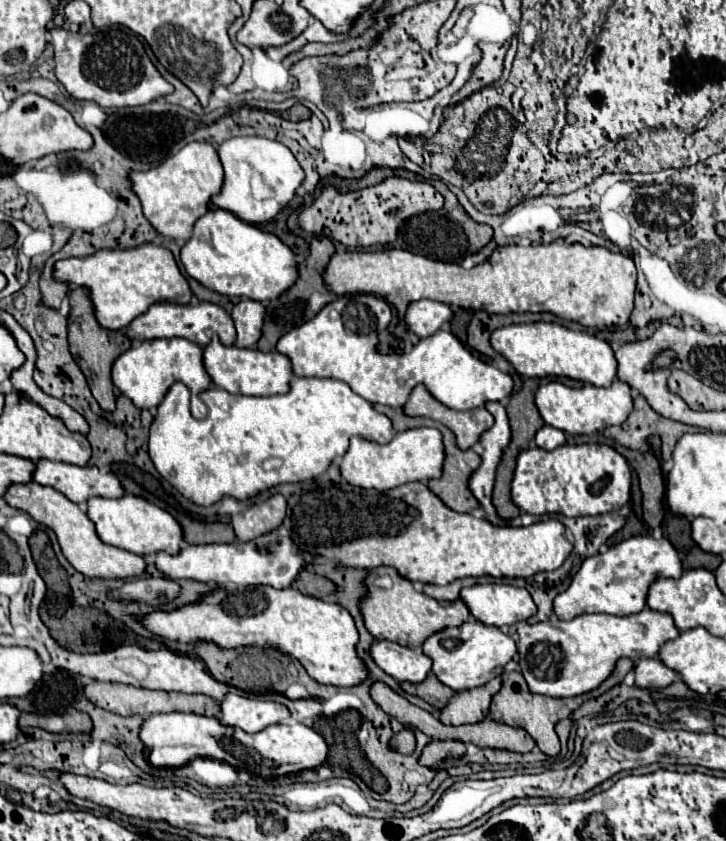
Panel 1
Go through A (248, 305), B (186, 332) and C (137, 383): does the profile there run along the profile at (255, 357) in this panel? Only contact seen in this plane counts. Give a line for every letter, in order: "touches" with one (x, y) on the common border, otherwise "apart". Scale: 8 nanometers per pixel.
A: touches (244, 347)
B: touches (219, 341)
C: touches (204, 368)

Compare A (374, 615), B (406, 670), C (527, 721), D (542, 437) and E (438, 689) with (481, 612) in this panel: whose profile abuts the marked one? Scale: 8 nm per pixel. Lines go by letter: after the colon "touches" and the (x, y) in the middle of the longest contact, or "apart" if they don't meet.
A: touches (465, 605)
B: apart
C: apart
D: apart
E: apart

